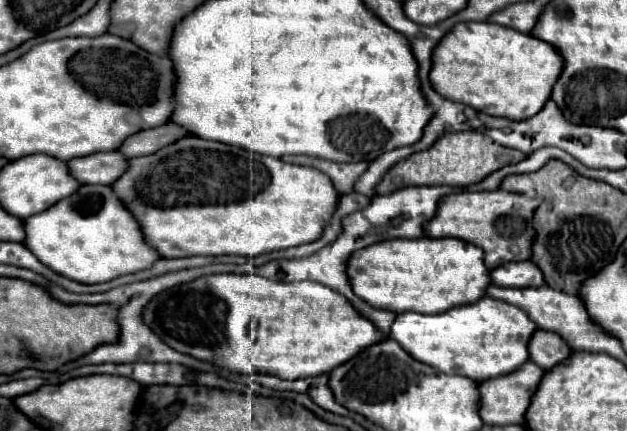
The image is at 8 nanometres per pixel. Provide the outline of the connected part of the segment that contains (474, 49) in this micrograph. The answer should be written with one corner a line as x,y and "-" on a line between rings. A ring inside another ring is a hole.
457,23
433,49
429,81
437,93
449,101
469,105
485,115
497,115
507,119
527,119
533,117
551,95
551,87
561,73
563,59
551,45
539,41
531,35
523,35
515,29
495,25
495,23

